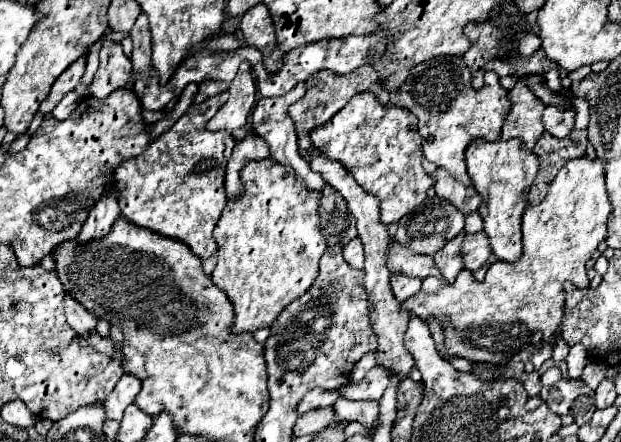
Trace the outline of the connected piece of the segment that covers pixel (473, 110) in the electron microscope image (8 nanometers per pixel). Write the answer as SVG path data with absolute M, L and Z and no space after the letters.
M437 56L433 60L427 60L425 64L417 64L417 68L411 68L409 72L409 80L405 80L405 84L401 84L401 88L397 88L391 94L395 106L407 108L417 116L417 130L423 138L423 154L429 162L449 170L459 182L463 184L471 184L469 174L465 170L465 148L471 140L475 138L485 138L485 140L497 140L503 120L509 114L509 98L507 98L507 90L499 84L499 76L495 72L487 72L485 74L485 86L475 90L471 86L471 74L467 64L463 62L461 56Z

